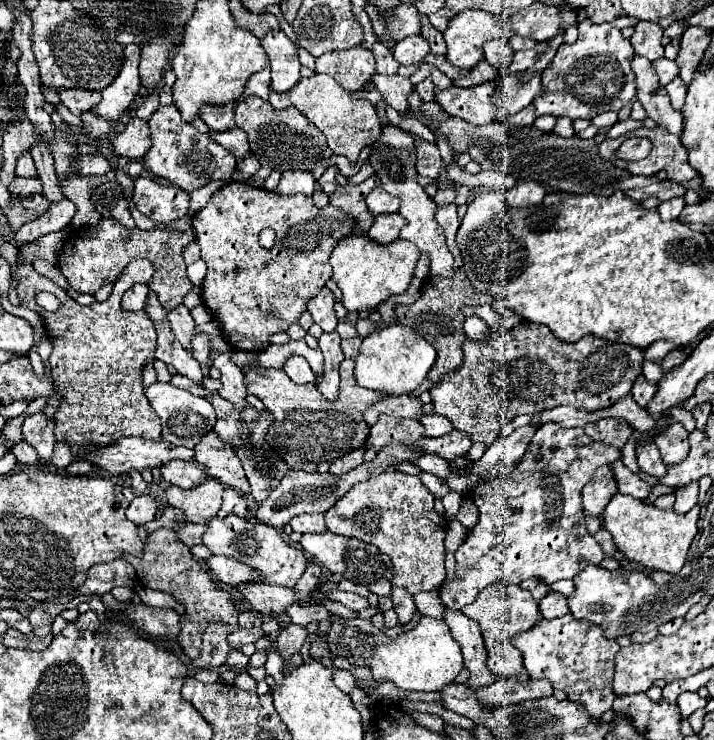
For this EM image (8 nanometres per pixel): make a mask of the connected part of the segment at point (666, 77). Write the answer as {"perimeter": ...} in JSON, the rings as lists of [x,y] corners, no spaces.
{"perimeter":[[[659,59],[653,63],[653,67],[657,69],[657,75],[661,79],[663,85],[671,83],[675,77],[679,77],[679,65],[675,61],[669,61],[669,59]]]}

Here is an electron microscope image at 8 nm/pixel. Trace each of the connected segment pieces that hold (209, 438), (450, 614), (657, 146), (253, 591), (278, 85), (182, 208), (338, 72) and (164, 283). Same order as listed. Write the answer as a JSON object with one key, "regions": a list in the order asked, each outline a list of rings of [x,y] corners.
{"regions":[[[[209,431],[201,439],[201,443],[195,447],[193,459],[205,467],[209,477],[215,477],[235,491],[249,495],[249,481],[245,477],[241,461],[237,459],[237,453],[215,431]]],[[[445,609],[445,621],[451,627],[451,635],[459,643],[465,657],[465,667],[471,673],[467,687],[491,685],[497,677],[493,677],[493,671],[487,669],[487,651],[479,623],[453,609]]],[[[663,127],[635,129],[629,137],[633,137],[633,135],[635,137],[649,137],[649,141],[653,143],[653,149],[641,161],[617,159],[615,161],[617,167],[627,169],[631,175],[645,175],[645,177],[653,177],[659,171],[667,171],[669,179],[675,183],[683,183],[683,181],[697,177],[697,171],[689,165],[687,151],[681,145],[677,135],[671,135]]],[[[245,583],[241,585],[241,593],[245,595],[245,601],[261,615],[285,615],[289,605],[305,605],[305,601],[297,601],[297,593],[293,589],[281,585]]],[[[271,31],[261,39],[261,45],[269,57],[273,91],[289,91],[301,79],[301,63],[295,43],[283,31]]],[[[135,179],[133,191],[135,207],[157,223],[169,223],[181,219],[189,211],[189,193],[175,185],[159,185],[153,179]]],[[[365,47],[331,51],[317,59],[317,73],[331,75],[347,91],[359,91],[375,75],[375,57]]],[[[101,219],[97,225],[83,227],[75,231],[75,235],[65,239],[63,247],[57,253],[57,265],[73,289],[93,295],[103,285],[115,283],[115,279],[123,275],[131,259],[137,259],[137,257],[149,259],[153,263],[155,273],[147,281],[147,287],[155,295],[159,295],[163,309],[169,313],[177,305],[181,305],[185,295],[193,289],[193,283],[185,275],[185,261],[183,261],[183,249],[193,239],[195,239],[195,233],[191,227],[187,227],[185,231],[171,229],[171,227],[143,231],[137,227],[135,229],[121,227],[121,223],[117,223],[115,219]]]]}

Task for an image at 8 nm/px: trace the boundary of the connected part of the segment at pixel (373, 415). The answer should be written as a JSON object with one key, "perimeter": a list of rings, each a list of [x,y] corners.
{"perimeter":[[[383,395],[381,401],[377,401],[375,405],[371,405],[365,413],[363,413],[363,421],[373,427],[373,423],[377,423],[379,415],[393,415],[393,417],[413,417],[417,419],[421,413],[423,403],[417,397],[411,395]]]}

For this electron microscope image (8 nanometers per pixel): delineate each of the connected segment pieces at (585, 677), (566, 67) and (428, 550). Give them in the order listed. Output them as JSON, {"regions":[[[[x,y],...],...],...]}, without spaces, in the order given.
{"regions":[[[[569,613],[565,617],[559,617],[559,619],[543,619],[541,617],[529,631],[523,631],[517,637],[513,637],[513,645],[521,651],[523,665],[525,665],[525,669],[527,669],[527,673],[529,673],[531,679],[549,679],[555,689],[565,691],[571,701],[583,703],[585,709],[589,711],[589,715],[593,715],[597,719],[605,711],[611,709],[613,699],[615,699],[615,693],[611,689],[611,683],[613,683],[613,665],[615,665],[615,655],[617,655],[617,651],[621,647],[617,645],[617,641],[605,639],[601,627],[577,621]]],[[[585,19],[579,23],[579,37],[575,43],[563,43],[553,63],[541,75],[543,91],[535,97],[533,105],[537,115],[569,117],[569,119],[593,119],[605,111],[619,111],[637,93],[635,75],[631,71],[631,59],[635,51],[629,39],[609,23],[593,23]]],[[[393,467],[381,475],[353,485],[327,513],[325,525],[331,533],[357,537],[375,545],[393,561],[393,585],[405,587],[411,595],[435,591],[443,585],[445,573],[445,519],[433,509],[433,493],[415,477]]]]}

